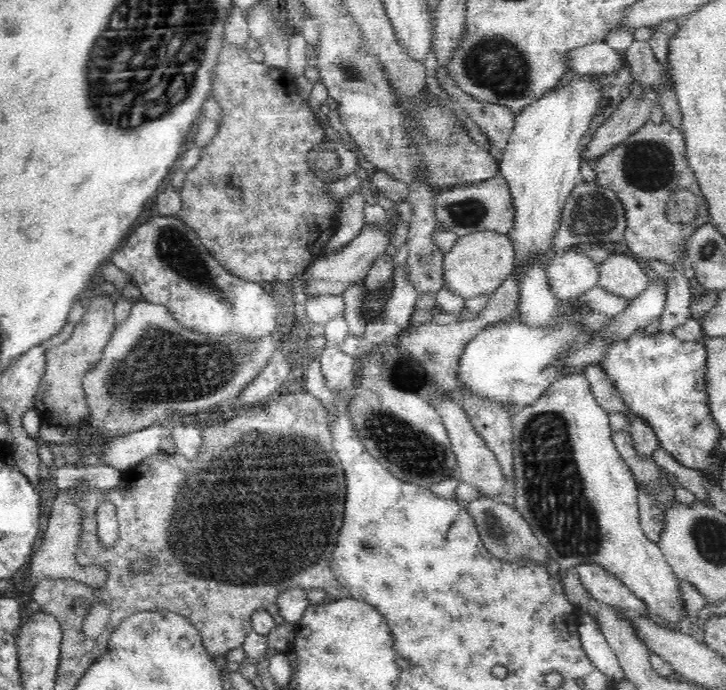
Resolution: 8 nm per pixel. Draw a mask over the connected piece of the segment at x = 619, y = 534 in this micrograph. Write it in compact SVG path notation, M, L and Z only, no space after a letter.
M584 375L562 378L550 384L534 404L513 414L511 452L516 494L512 507L559 566L571 570L582 563L602 565L643 602L649 620L667 630L679 632L684 622L692 622L690 610L682 598L680 580L674 575L661 548L645 535L640 526L636 479L614 447L608 414L600 408L587 380Z

